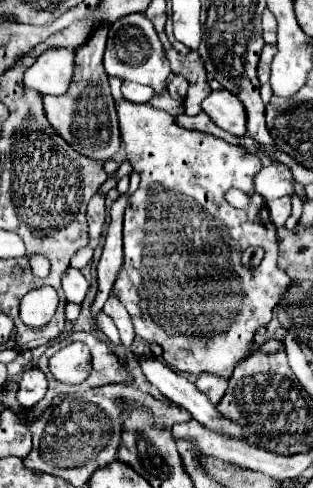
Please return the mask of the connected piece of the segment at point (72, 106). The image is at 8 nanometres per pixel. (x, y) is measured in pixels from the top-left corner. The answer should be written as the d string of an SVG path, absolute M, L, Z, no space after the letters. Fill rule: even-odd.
M108 25L96 27L96 33L92 33L92 37L74 51L74 77L68 91L58 97L48 97L50 101L44 101L44 113L56 133L60 133L60 137L64 137L64 141L68 141L76 153L94 161L108 161L122 143L116 121L116 105L110 95L108 75L102 65L106 37Z

